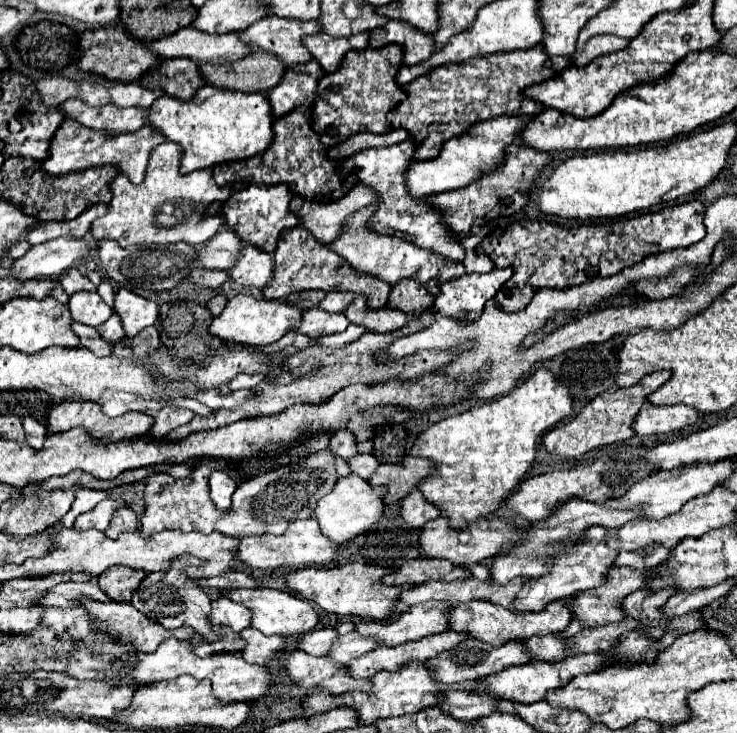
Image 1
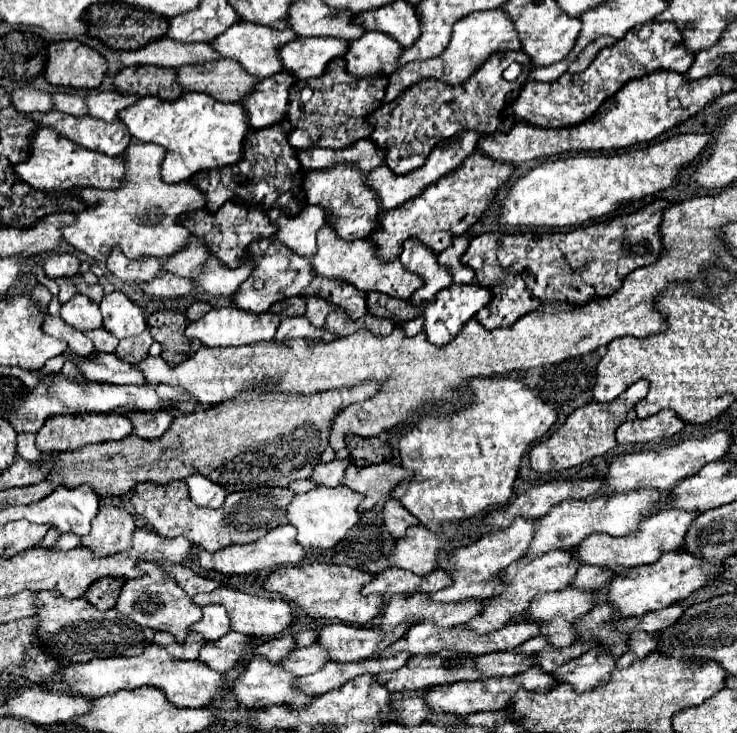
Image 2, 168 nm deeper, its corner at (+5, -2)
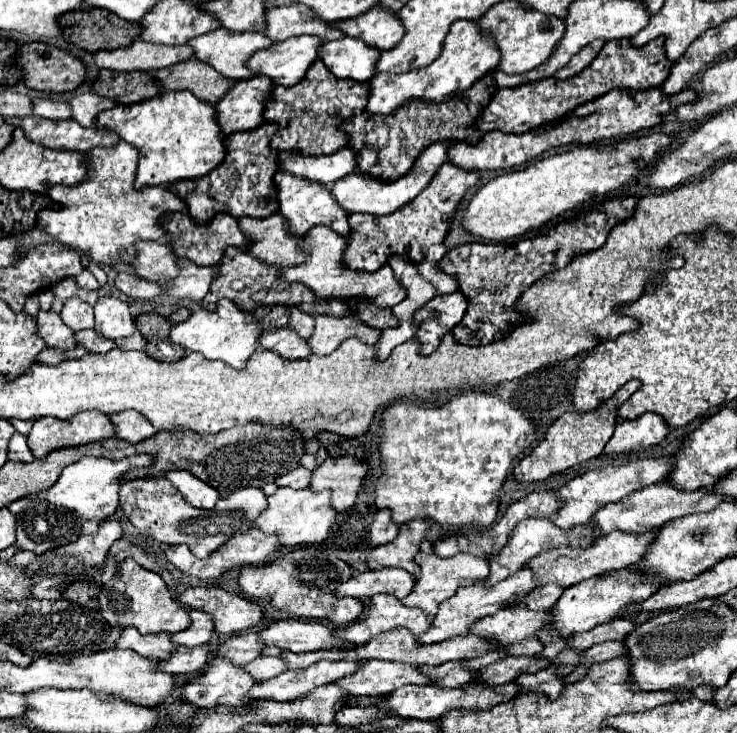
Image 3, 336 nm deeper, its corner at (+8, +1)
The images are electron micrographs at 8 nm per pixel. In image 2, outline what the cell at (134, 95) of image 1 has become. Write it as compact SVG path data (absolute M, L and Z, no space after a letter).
M93 92L85 96L85 104L89 108L89 116L105 120L105 122L115 122L117 112L123 108L131 106L137 100L137 96L121 96L119 92Z

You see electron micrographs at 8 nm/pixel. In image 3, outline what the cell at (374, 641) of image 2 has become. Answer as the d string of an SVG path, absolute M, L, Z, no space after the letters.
M278 621L260 631L260 639L270 647L276 645L292 653L338 647L338 641L334 641L334 629L320 621Z

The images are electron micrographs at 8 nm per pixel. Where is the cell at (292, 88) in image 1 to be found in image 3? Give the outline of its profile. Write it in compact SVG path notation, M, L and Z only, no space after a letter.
M256 75L238 81L230 93L216 103L218 123L226 135L236 131L250 131L264 123L266 103L272 99L274 83L268 77Z

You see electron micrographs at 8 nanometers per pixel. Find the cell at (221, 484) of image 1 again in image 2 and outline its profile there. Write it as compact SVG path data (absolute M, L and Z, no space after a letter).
M193 474L193 476L187 476L185 478L185 484L189 488L189 496L191 500L197 504L197 506L203 506L203 508L221 508L227 492L213 484L211 480L203 478L201 474Z

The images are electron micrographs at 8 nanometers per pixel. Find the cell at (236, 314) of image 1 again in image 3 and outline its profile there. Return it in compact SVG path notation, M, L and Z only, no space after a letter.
M222 299L218 301L216 311L198 309L184 323L174 325L170 331L170 339L182 345L186 351L198 351L206 359L220 359L234 369L244 369L250 355L258 351L260 333L262 329L258 329L258 321L254 321L252 313L238 309L228 299Z

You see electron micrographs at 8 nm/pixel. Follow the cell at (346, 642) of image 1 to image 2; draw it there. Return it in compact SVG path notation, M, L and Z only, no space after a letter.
M313 644L307 648L299 648L293 650L293 654L289 654L287 658L283 658L279 664L291 672L293 676L305 676L305 674L313 674L321 668L321 664L327 664L327 654L325 648Z

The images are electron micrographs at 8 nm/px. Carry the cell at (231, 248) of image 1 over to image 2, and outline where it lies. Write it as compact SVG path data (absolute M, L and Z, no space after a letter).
M193 238L185 248L181 248L179 252L175 252L173 256L169 256L163 262L163 272L171 272L175 276L181 278L191 278L197 276L197 272L201 272L201 264L209 258L209 250L201 244L201 240Z

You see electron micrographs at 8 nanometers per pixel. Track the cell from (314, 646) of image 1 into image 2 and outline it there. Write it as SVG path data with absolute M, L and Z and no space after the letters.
M285 634L285 636L279 636L279 638L271 638L269 642L253 648L253 654L259 654L259 656L263 656L269 662L279 662L287 654L293 652L293 646L295 646L293 638L289 634Z

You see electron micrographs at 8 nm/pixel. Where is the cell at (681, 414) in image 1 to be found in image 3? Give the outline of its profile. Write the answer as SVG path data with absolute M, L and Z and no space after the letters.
M646 413L632 421L620 421L612 439L606 443L604 453L628 453L632 449L658 445L668 433L666 421L658 413Z

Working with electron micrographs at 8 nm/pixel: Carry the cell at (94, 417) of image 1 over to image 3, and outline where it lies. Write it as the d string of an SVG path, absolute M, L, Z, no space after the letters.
M84 411L72 419L58 421L56 417L40 417L28 435L28 445L34 457L46 457L54 449L86 445L100 439L114 437L114 425L104 413Z

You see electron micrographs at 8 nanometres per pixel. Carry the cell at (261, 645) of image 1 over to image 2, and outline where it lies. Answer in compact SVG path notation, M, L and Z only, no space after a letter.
M229 632L217 642L207 642L199 650L199 662L207 664L211 670L227 672L241 662L241 656L247 650L247 638L237 632Z

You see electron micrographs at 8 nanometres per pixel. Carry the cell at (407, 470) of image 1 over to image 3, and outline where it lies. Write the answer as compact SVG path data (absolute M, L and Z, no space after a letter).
M328 457L312 475L310 487L314 491L330 489L332 505L338 511L346 511L354 505L368 467L354 457Z

